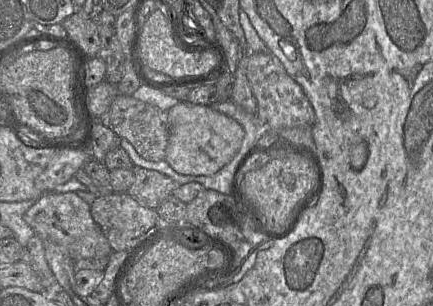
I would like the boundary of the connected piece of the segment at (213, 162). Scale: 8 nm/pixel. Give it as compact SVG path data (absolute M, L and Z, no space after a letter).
M180 101L167 111L169 139L165 160L179 174L209 176L227 165L239 151L245 131L235 119L209 105Z

